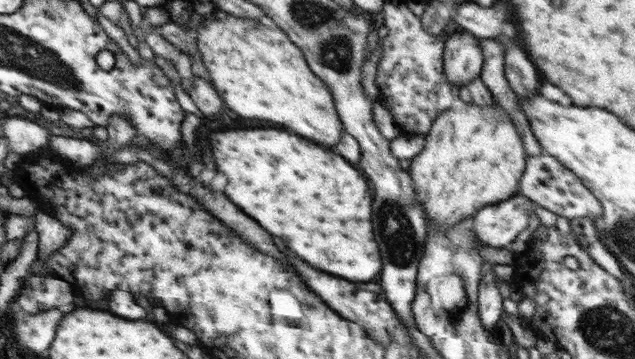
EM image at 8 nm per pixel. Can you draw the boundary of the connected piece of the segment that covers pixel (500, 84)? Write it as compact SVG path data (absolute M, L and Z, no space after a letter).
M479 38L478 43L484 54L480 78L490 89L495 102L498 102L502 109L510 115L510 121L514 121L517 132L521 135L525 154L528 154L528 157L539 156L544 150L536 141L530 123L528 123L528 117L522 111L518 103L519 99L504 74L504 46L501 42L491 38Z

